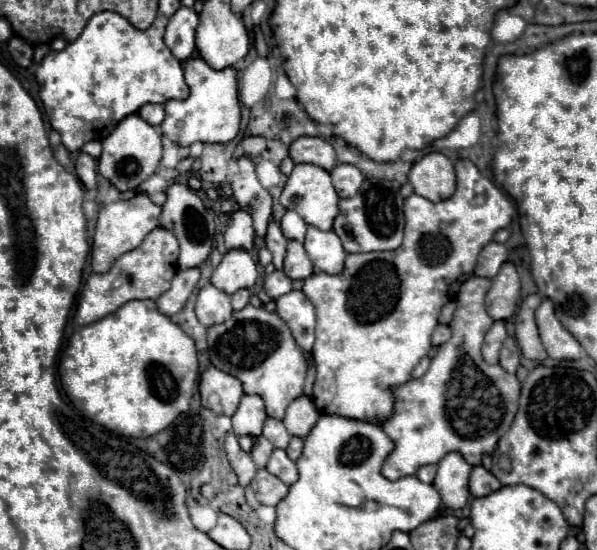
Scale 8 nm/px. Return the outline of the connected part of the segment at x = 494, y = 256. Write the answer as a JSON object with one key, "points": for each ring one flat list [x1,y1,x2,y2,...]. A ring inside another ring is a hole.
{"points":[[492,241,492,243,488,243,488,245,484,247,484,251,480,251,474,275,492,279,492,277,498,273,498,269,502,267,502,263,504,263,506,259,508,259,508,251,506,251,506,247,504,247,502,243]]}

